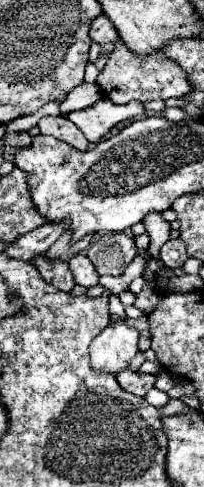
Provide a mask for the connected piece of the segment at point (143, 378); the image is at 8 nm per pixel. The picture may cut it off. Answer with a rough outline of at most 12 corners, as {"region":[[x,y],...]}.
{"region":[[119,371],[119,385],[125,391],[145,397],[153,389],[155,375]]}

